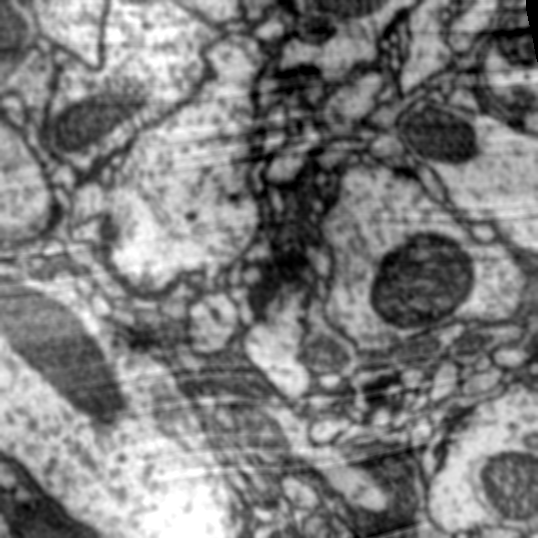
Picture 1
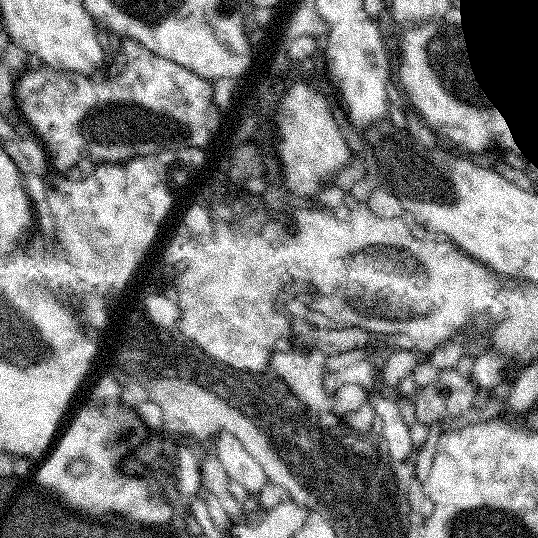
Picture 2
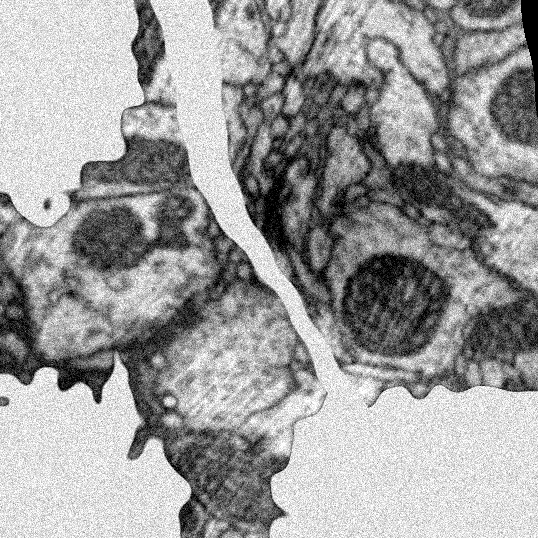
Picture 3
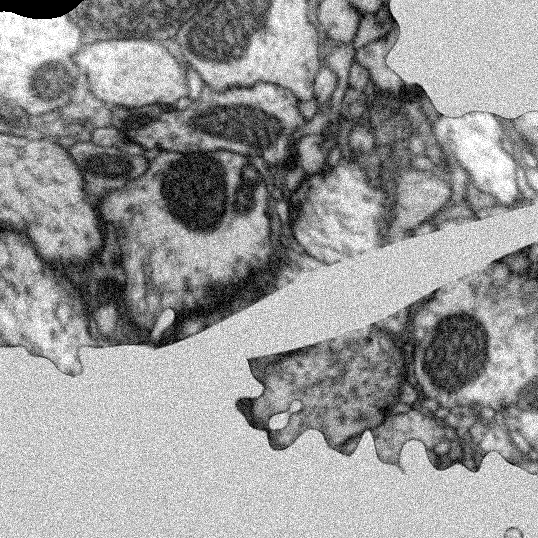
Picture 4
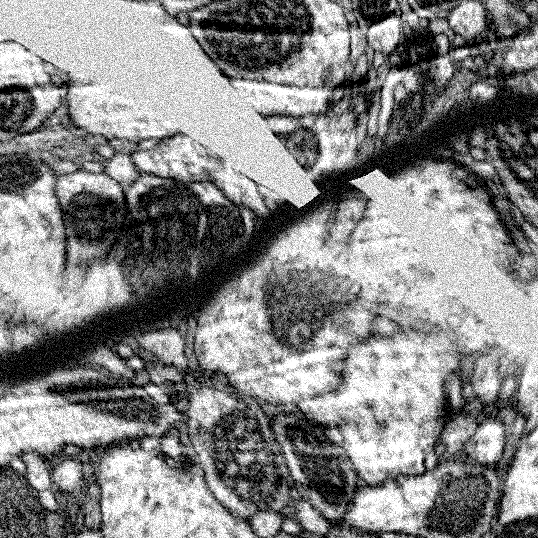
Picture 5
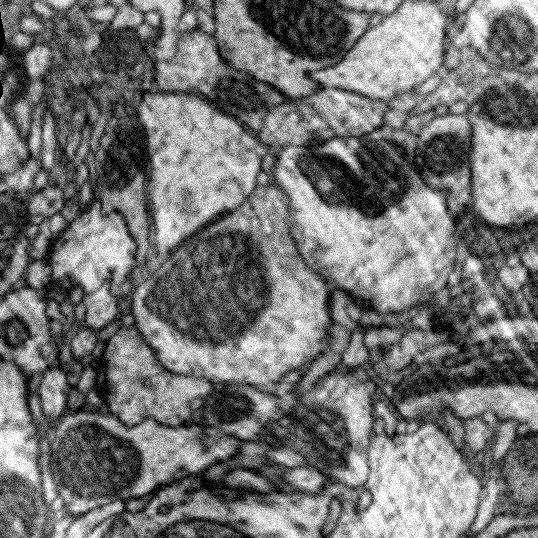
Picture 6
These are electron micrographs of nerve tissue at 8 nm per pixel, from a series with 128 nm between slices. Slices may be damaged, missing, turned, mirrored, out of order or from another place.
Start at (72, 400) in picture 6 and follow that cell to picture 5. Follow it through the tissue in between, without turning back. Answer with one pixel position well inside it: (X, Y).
(458, 430)

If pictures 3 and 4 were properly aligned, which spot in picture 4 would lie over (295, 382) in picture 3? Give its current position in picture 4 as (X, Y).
(379, 418)

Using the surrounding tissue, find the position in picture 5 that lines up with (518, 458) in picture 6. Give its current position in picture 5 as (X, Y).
(37, 505)

